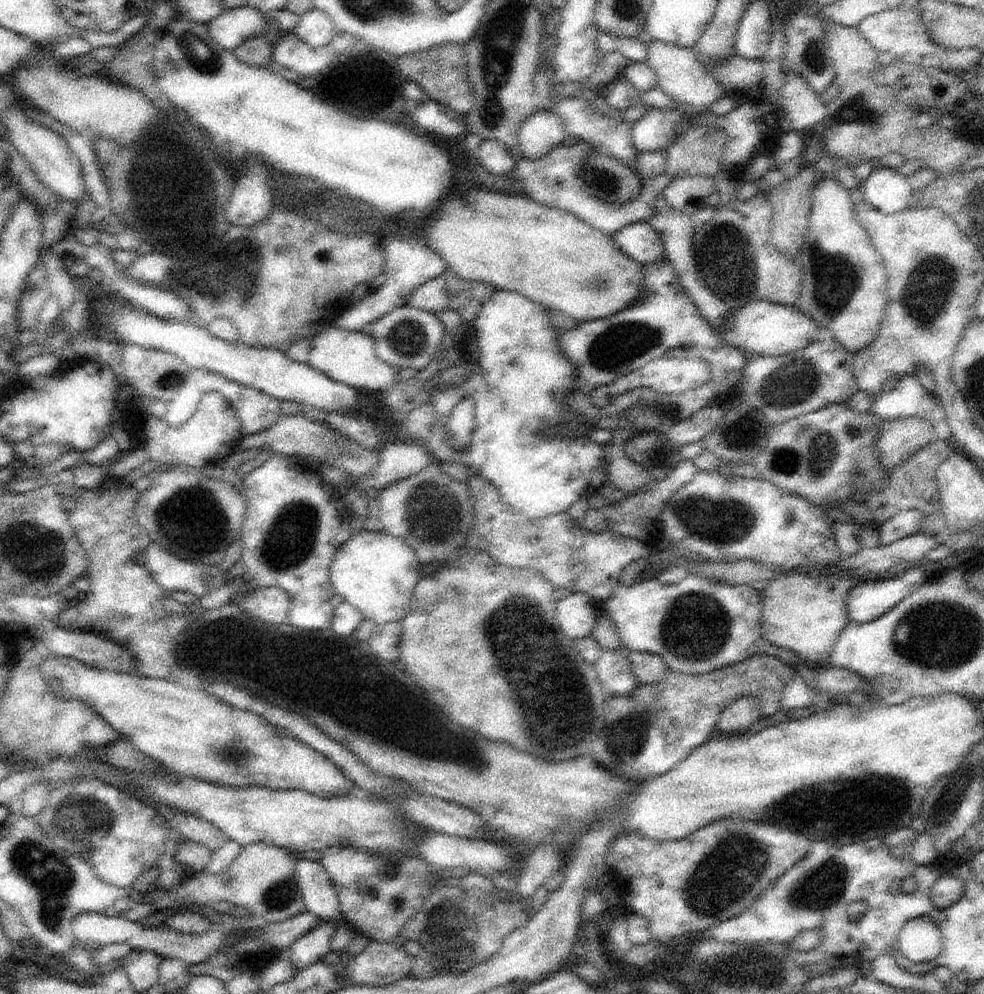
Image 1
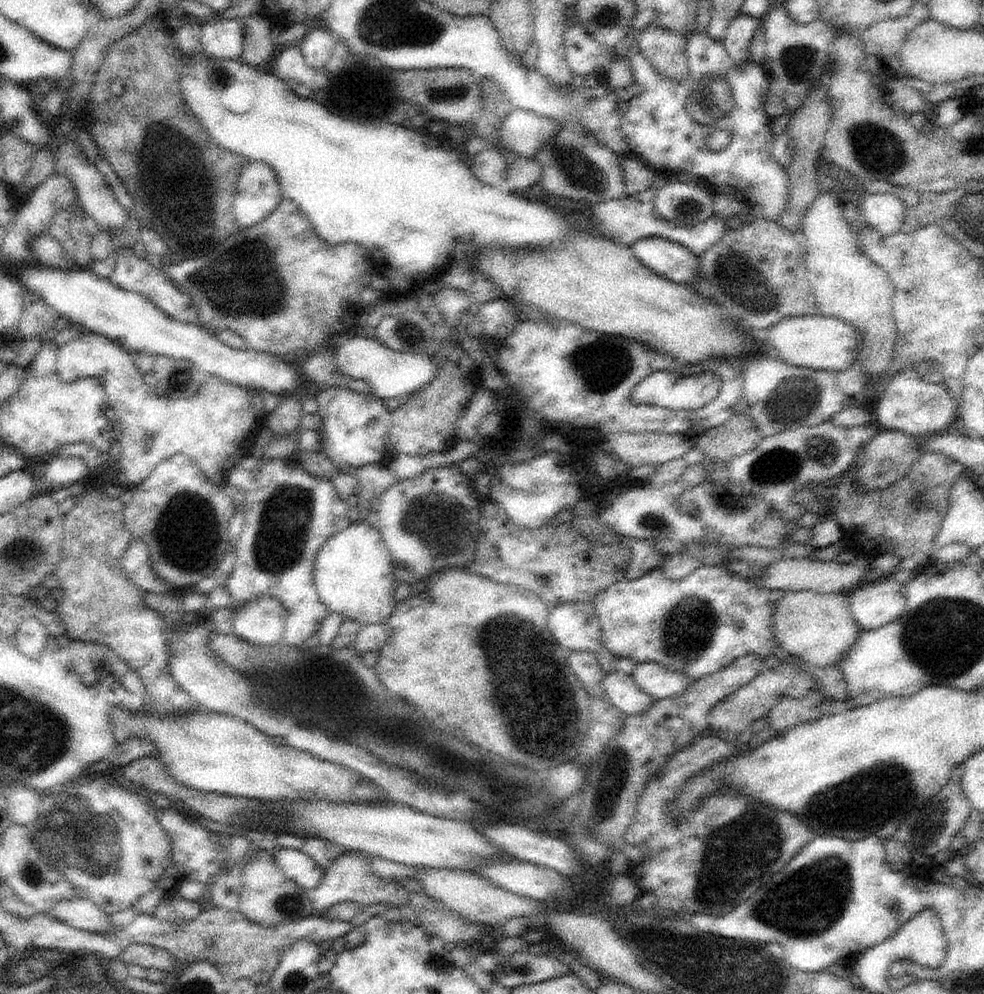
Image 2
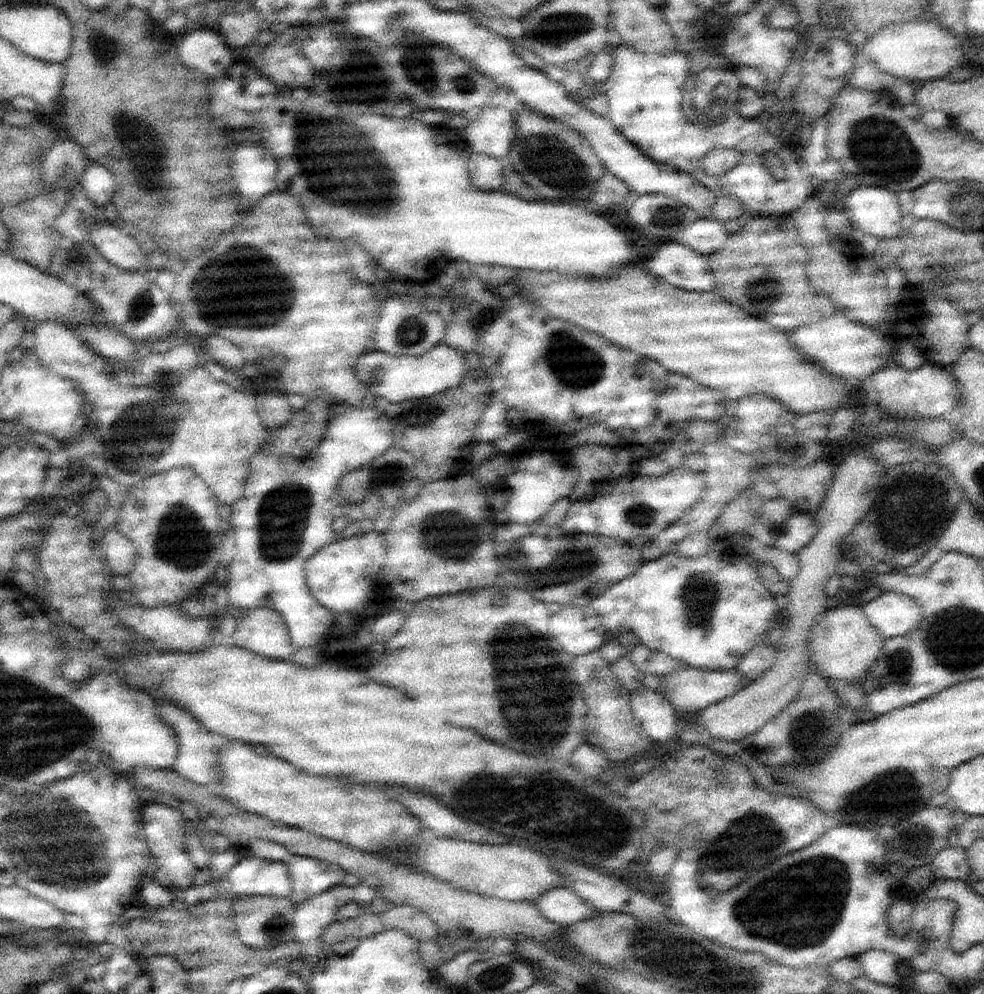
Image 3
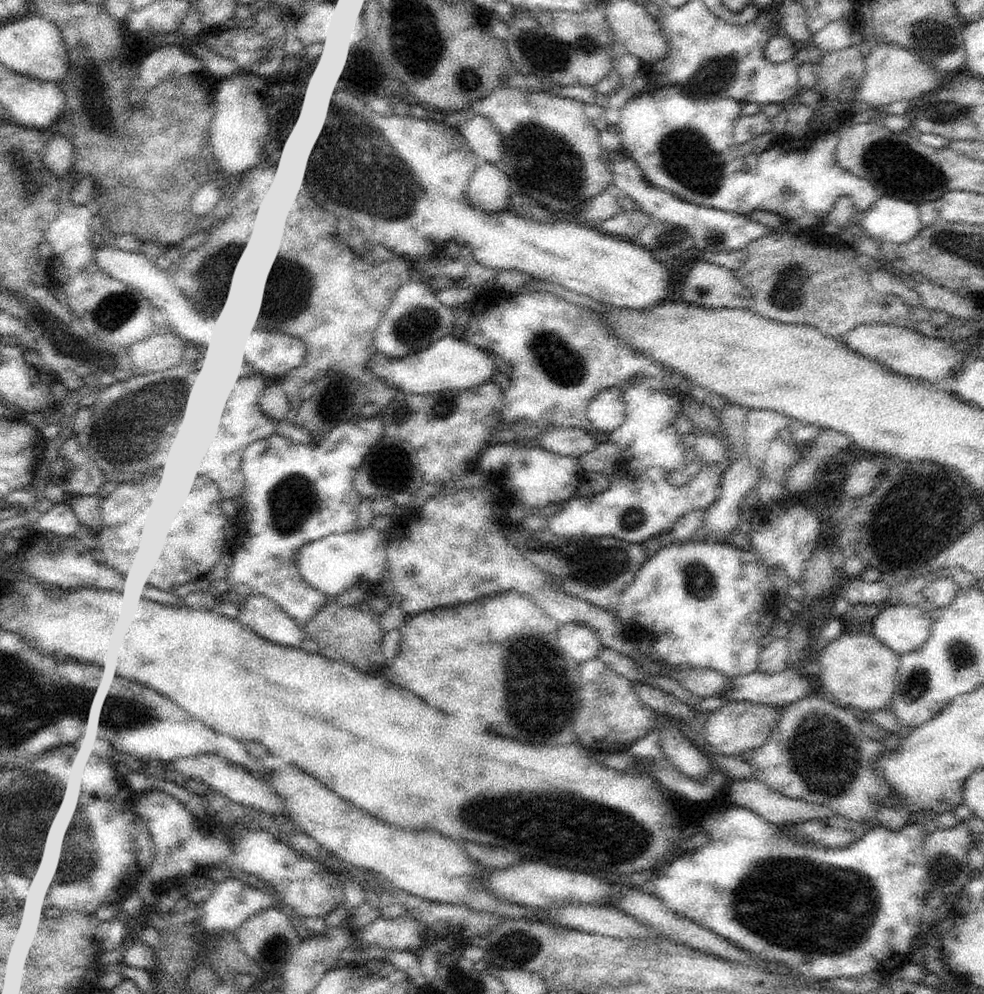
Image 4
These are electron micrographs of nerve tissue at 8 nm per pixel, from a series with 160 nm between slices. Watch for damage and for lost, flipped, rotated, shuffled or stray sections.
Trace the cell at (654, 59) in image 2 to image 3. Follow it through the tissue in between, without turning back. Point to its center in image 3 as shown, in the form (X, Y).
(641, 24)

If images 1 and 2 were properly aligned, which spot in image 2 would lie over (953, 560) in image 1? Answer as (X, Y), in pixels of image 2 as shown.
(951, 560)

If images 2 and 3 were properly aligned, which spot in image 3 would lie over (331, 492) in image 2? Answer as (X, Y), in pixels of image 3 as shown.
(334, 495)

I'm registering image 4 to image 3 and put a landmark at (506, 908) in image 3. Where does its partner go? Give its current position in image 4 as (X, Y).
(504, 911)

